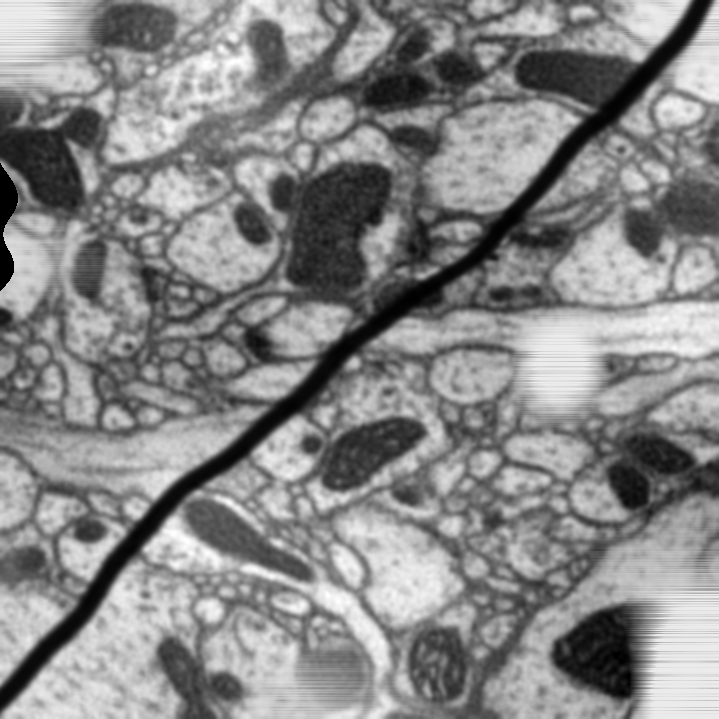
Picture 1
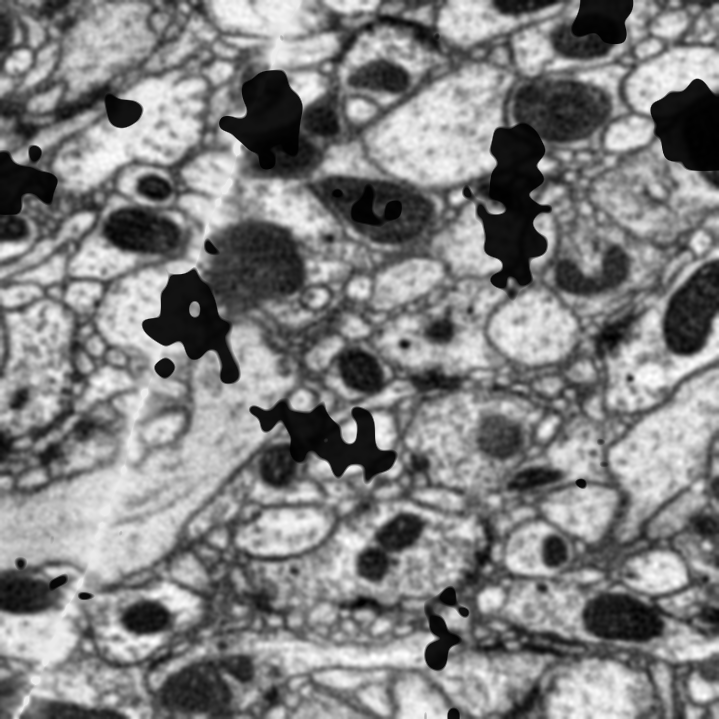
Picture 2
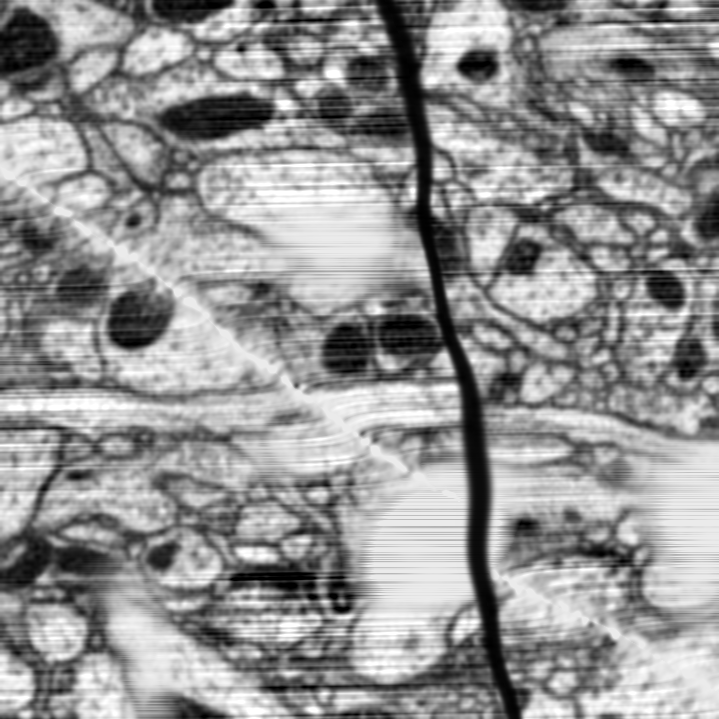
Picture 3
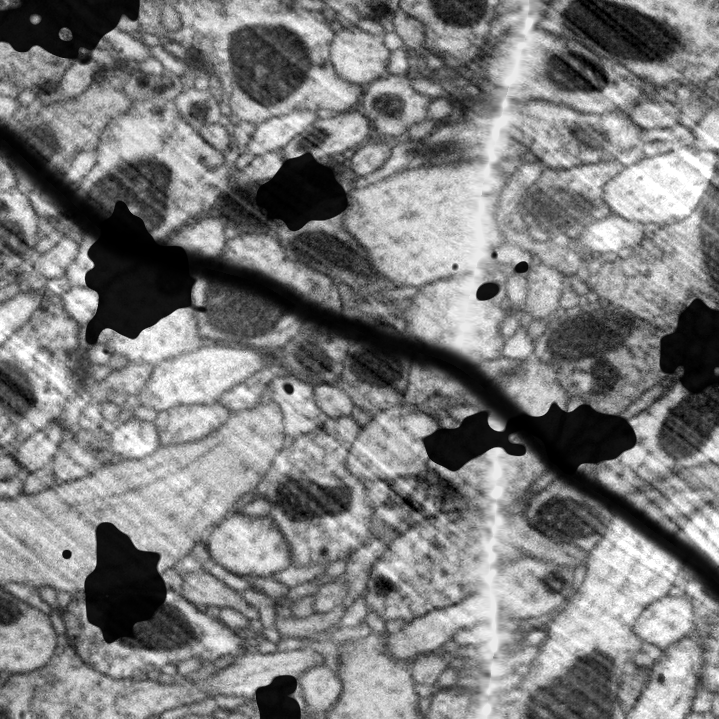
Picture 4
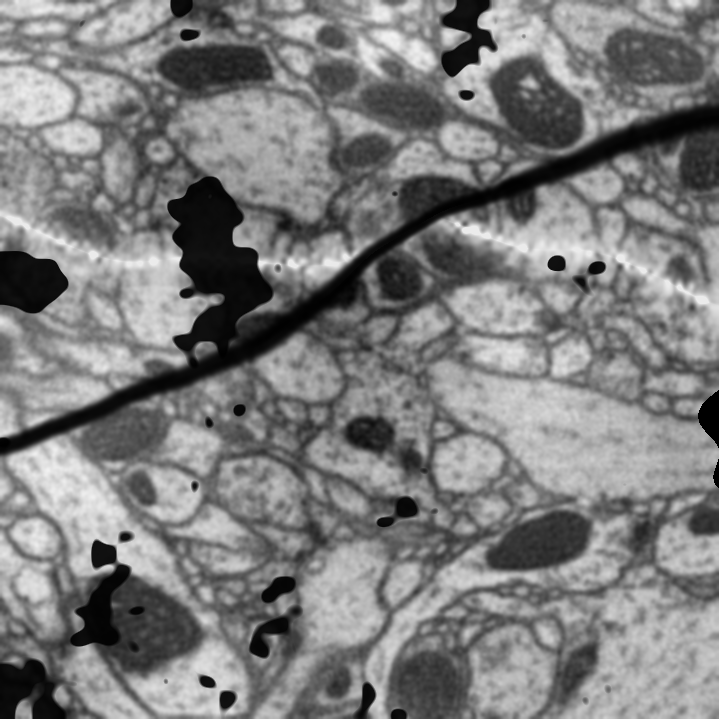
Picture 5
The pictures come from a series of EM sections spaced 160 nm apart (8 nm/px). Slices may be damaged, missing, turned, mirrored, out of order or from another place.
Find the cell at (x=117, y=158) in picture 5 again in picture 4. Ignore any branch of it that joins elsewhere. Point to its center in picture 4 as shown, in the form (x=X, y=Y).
(x=546, y=284)

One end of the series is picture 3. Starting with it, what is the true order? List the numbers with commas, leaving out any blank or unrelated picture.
3, 1, 5, 4, 2

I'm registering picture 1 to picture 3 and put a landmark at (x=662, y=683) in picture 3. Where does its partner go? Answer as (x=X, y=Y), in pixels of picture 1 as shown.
(x=107, y=607)

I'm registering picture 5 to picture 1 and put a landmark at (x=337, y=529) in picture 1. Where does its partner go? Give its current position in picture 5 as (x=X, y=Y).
(x=425, y=533)

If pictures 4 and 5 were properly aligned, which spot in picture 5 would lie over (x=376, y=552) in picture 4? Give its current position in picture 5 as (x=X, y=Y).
(x=327, y=478)

